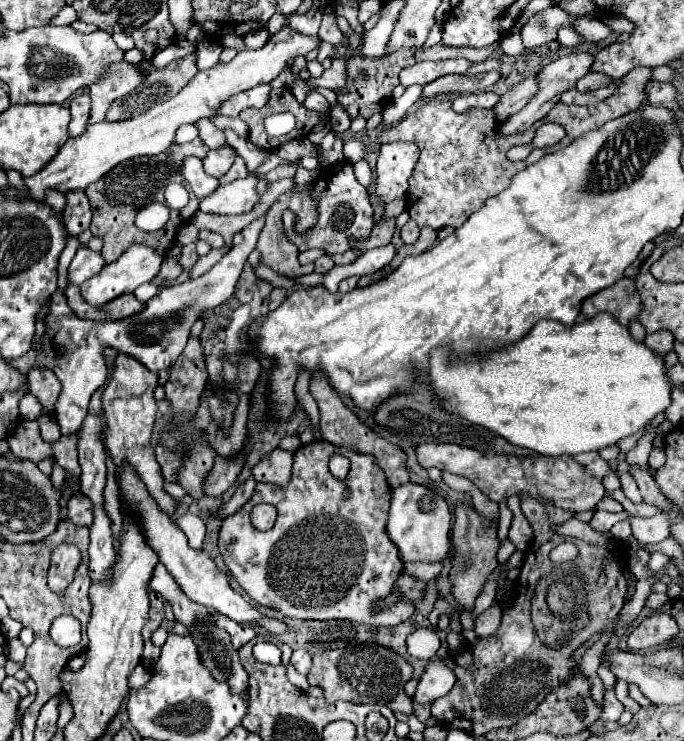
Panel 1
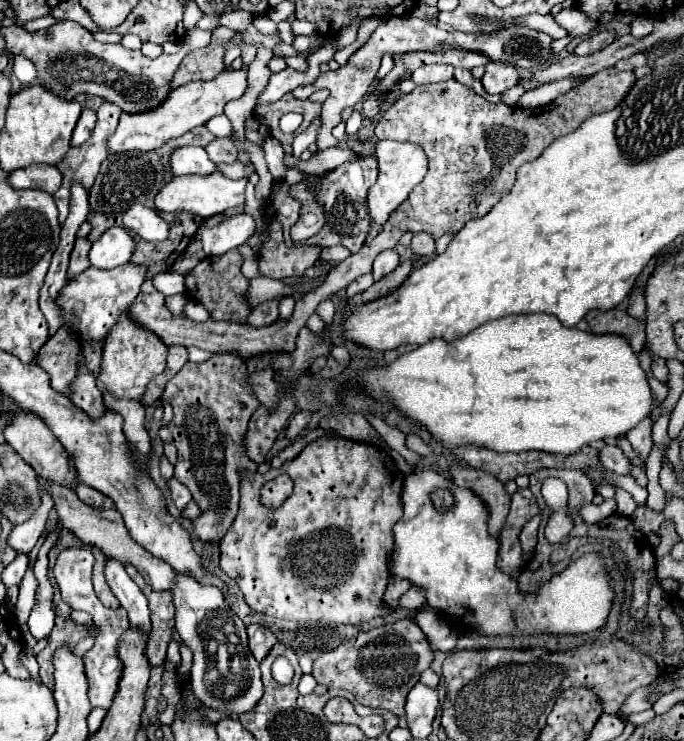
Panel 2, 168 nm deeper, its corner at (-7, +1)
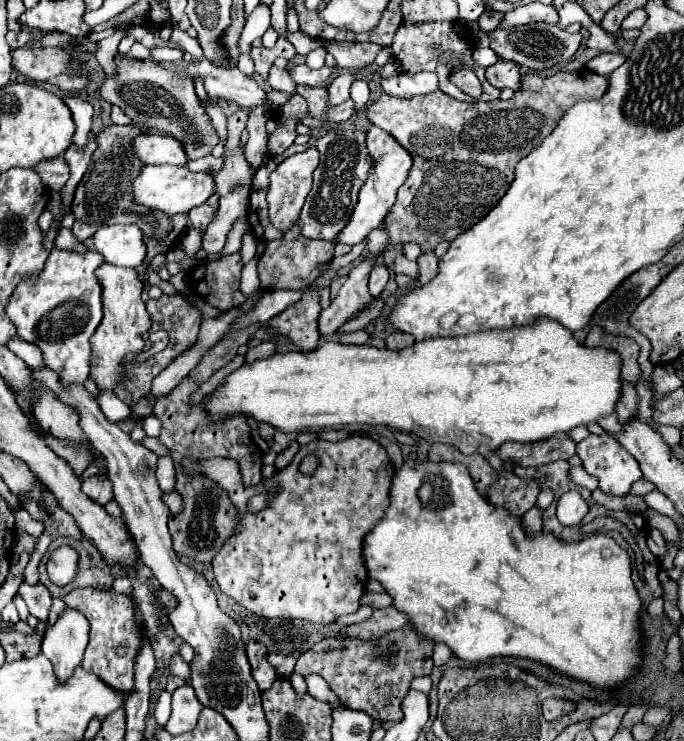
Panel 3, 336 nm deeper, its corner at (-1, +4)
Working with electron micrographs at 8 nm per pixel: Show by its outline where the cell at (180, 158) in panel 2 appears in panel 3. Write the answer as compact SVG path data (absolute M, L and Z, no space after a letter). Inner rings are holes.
M140 133L130 139L130 147L134 147L134 153L142 163L186 165L188 161L180 141L160 133Z

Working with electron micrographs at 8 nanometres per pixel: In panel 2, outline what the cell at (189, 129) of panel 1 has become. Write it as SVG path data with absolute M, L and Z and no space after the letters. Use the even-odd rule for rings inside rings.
M222 114L222 116L216 116L216 118L212 118L212 120L208 120L206 124L204 124L216 138L222 138L222 136L232 136L232 124L230 124L230 120Z

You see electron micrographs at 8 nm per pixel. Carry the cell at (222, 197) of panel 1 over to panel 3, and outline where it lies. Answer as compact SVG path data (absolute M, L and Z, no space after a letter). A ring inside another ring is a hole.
M142 165L132 185L132 197L138 205L158 209L166 215L188 213L192 207L202 205L214 193L214 179L208 173L192 173L188 167L174 165Z

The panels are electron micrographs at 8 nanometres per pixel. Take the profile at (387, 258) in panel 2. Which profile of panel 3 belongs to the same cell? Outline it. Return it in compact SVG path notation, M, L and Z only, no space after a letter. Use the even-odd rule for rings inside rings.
M374 265L372 273L370 273L370 285L368 285L372 297L380 297L382 295L382 291L386 289L388 277L390 275L388 275L388 269L384 265Z

